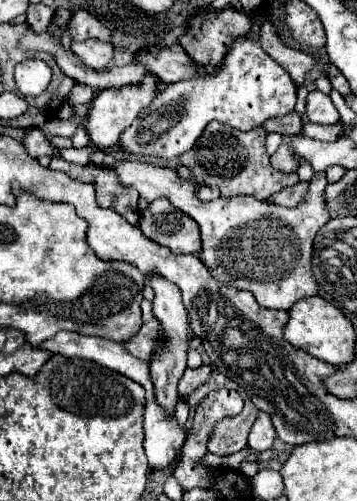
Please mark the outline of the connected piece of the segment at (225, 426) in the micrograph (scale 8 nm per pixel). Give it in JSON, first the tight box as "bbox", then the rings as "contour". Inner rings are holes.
{"bbox":[207,394,257,456],"contour":[[[243,394],[243,396],[245,396],[245,406],[243,406],[241,414],[233,416],[233,418],[223,418],[221,422],[217,422],[217,426],[213,426],[213,434],[207,444],[209,452],[213,452],[217,456],[229,456],[247,446],[247,436],[249,436],[251,424],[257,418],[257,408],[247,398],[247,394]]]}

